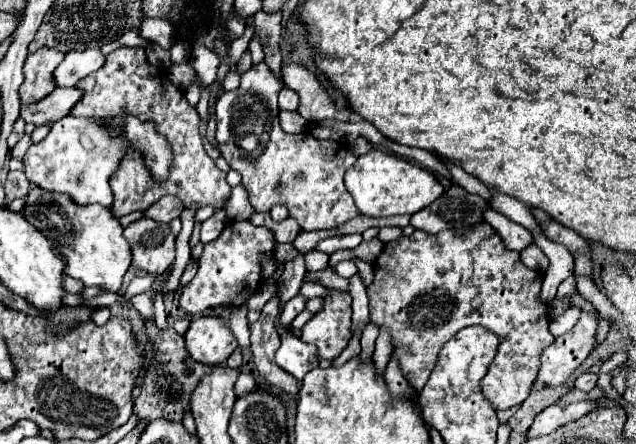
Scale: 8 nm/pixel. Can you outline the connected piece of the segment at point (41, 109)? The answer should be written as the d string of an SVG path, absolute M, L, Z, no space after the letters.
M56 88L34 104L22 104L20 116L36 126L44 122L56 122L70 112L70 108L78 102L78 96L82 96L82 92L76 88Z

